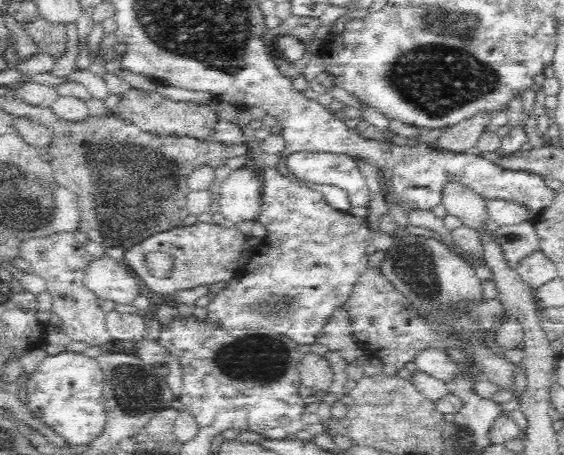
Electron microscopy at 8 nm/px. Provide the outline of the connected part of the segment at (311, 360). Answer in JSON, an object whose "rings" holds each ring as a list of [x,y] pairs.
{"rings":[[[307,353],[302,356],[298,365],[301,385],[314,393],[330,391],[333,384],[333,370],[324,356]]]}

